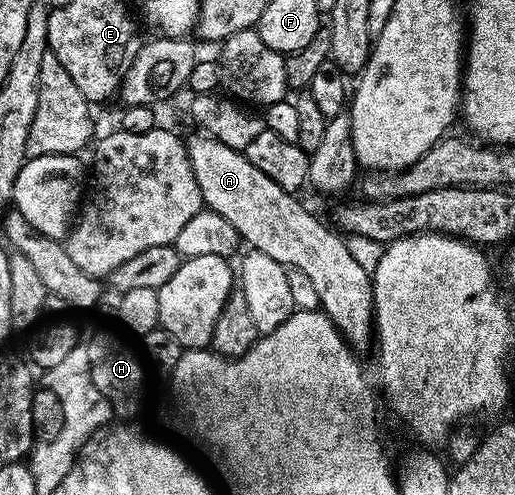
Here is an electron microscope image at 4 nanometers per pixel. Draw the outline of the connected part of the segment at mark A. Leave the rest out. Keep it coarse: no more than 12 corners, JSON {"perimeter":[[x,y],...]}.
{"perimeter":[[187,138],[204,205],[245,246],[306,271],[360,351],[372,279],[346,240],[239,149]]}

